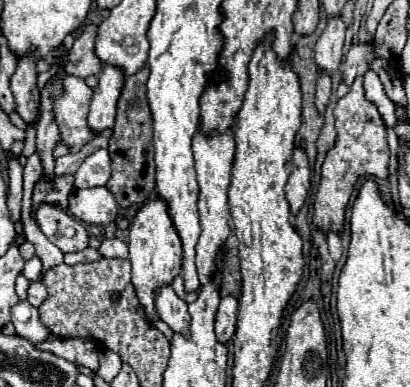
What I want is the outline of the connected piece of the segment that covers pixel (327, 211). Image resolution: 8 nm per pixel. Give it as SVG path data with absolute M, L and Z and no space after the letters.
M357 78L349 90L347 96L337 100L335 106L335 128L337 128L337 142L329 150L323 172L321 172L321 184L315 198L315 214L313 222L319 230L329 232L343 228L345 218L345 206L349 202L349 196L353 192L353 184L359 176L375 176L375 178L387 178L389 176L389 146L387 146L387 134L385 124L377 112L377 108L365 100L363 94L363 78Z

